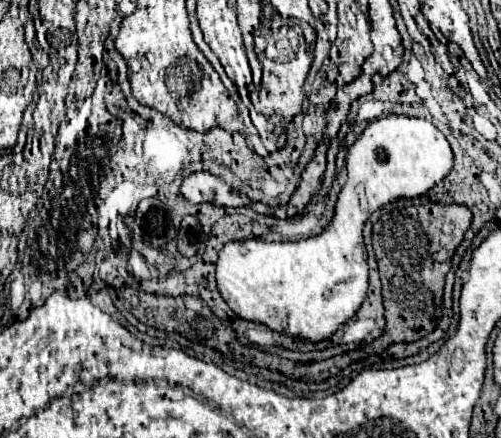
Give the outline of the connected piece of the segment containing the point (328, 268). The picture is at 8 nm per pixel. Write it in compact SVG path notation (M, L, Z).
M390 114L370 122L346 154L348 180L338 194L336 212L330 224L312 238L296 242L264 242L260 238L228 242L216 262L216 282L224 302L244 320L266 324L276 332L300 336L310 342L324 340L336 332L340 324L350 320L366 298L368 262L362 242L362 226L366 218L380 206L396 198L416 198L426 194L452 170L452 150L444 134L424 118L408 118Z

